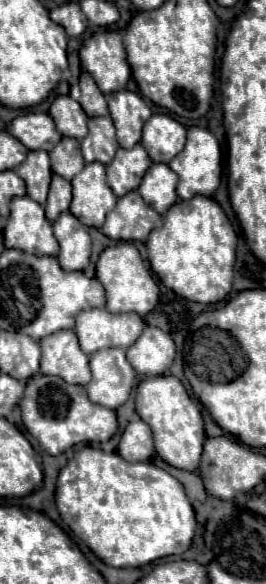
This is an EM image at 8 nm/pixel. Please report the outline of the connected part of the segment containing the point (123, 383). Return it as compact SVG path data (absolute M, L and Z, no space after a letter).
M105 348L89 356L89 366L93 372L91 382L85 386L89 400L105 408L117 410L123 406L131 394L135 370L125 358L123 348Z

